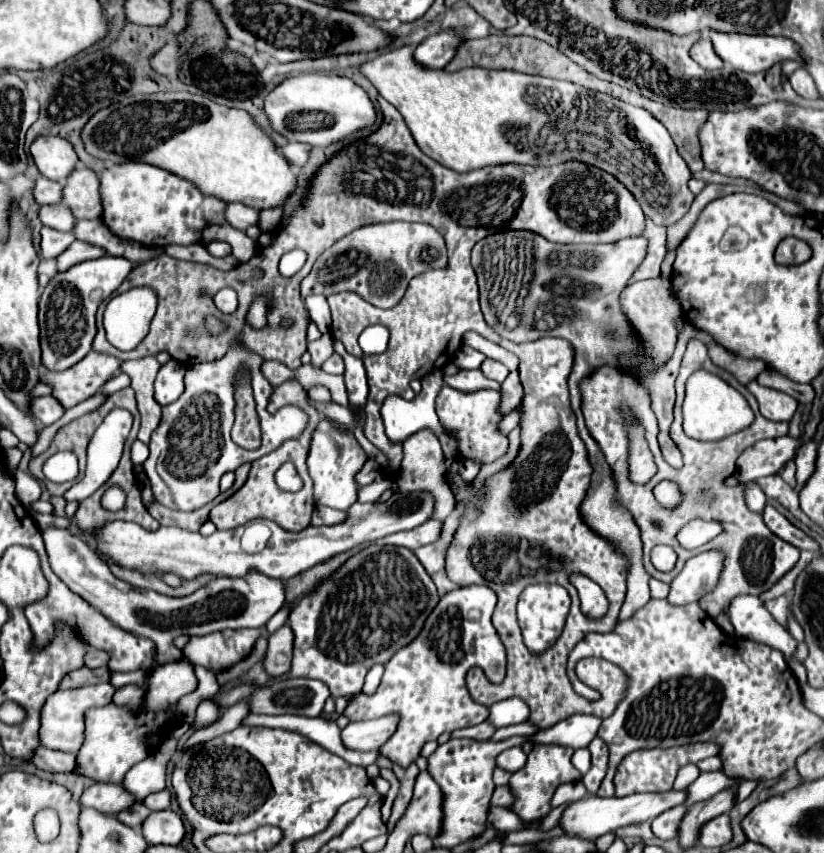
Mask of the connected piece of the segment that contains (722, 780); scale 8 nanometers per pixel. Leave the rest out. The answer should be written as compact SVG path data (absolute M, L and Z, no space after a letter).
M716 771L716 773L700 773L700 777L684 789L684 791L688 791L688 803L684 803L684 805L692 807L694 803L706 801L712 795L716 795L718 791L722 791L726 787L732 787L732 785L738 785L738 781L728 779L728 775L724 775L720 771Z

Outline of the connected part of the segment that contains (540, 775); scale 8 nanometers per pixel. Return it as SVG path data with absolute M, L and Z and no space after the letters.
M536 743L532 747L532 751L528 753L528 763L524 765L524 769L516 771L510 777L508 787L512 787L512 791L516 793L516 803L512 803L512 813L516 813L524 825L534 823L534 821L538 821L550 813L550 809L552 809L550 799L552 799L558 785L572 783L572 781L578 781L582 777L580 771L570 761L572 753L574 753L574 749L564 747L564 745L540 745L540 743Z

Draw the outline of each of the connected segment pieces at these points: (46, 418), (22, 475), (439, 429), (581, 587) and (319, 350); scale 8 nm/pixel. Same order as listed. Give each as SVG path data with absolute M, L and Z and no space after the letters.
M46 395L46 397L32 399L30 413L38 423L52 425L54 421L58 421L64 415L64 407L52 395Z
M16 469L14 475L16 475L16 497L22 503L38 501L40 499L40 483L30 473L20 471L20 469Z
M432 371L432 373L428 373L420 383L422 383L422 391L420 391L412 401L406 401L406 399L402 399L402 397L398 397L398 395L392 395L392 397L388 397L388 399L384 401L384 405L382 405L382 419L384 419L386 435L388 435L388 439L390 439L392 443L402 443L402 441L408 439L412 433L422 431L422 429L430 429L430 431L436 433L436 437L440 439L446 459L454 459L454 457L458 455L456 437L454 437L450 431L444 431L444 427L442 427L442 423L440 423L435 409L436 395L438 395L440 387L444 385L442 375L440 375L440 371Z
M572 573L570 575L570 583L576 587L582 609L588 611L588 615L592 617L600 617L606 613L608 609L608 601L604 597L604 591L598 587L598 583L594 583L592 579L588 579L586 575L580 573Z
M324 333L318 341L308 343L308 351L310 351L310 355L312 355L312 361L310 361L312 367L320 369L322 363L334 353L334 351L332 351L332 335L330 335L330 333Z

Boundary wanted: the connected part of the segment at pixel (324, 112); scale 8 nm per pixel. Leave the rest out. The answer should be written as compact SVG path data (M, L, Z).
M300 73L284 79L264 99L264 113L270 121L270 127L288 141L320 147L344 139L356 129L368 127L376 121L374 103L360 85L348 77L322 73Z

